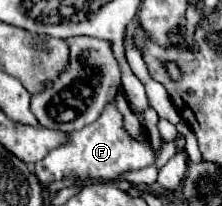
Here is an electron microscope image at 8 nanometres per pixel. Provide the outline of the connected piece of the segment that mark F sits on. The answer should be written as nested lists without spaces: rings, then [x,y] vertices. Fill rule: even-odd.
[[[111,102],[105,106],[99,120],[83,130],[69,132],[67,142],[49,150],[49,154],[35,164],[35,176],[41,182],[61,180],[69,176],[93,176],[93,178],[117,178],[119,172],[139,170],[155,164],[157,152],[149,140],[149,132],[141,130],[141,138],[133,138],[123,124],[123,114],[117,110],[117,104]]]

